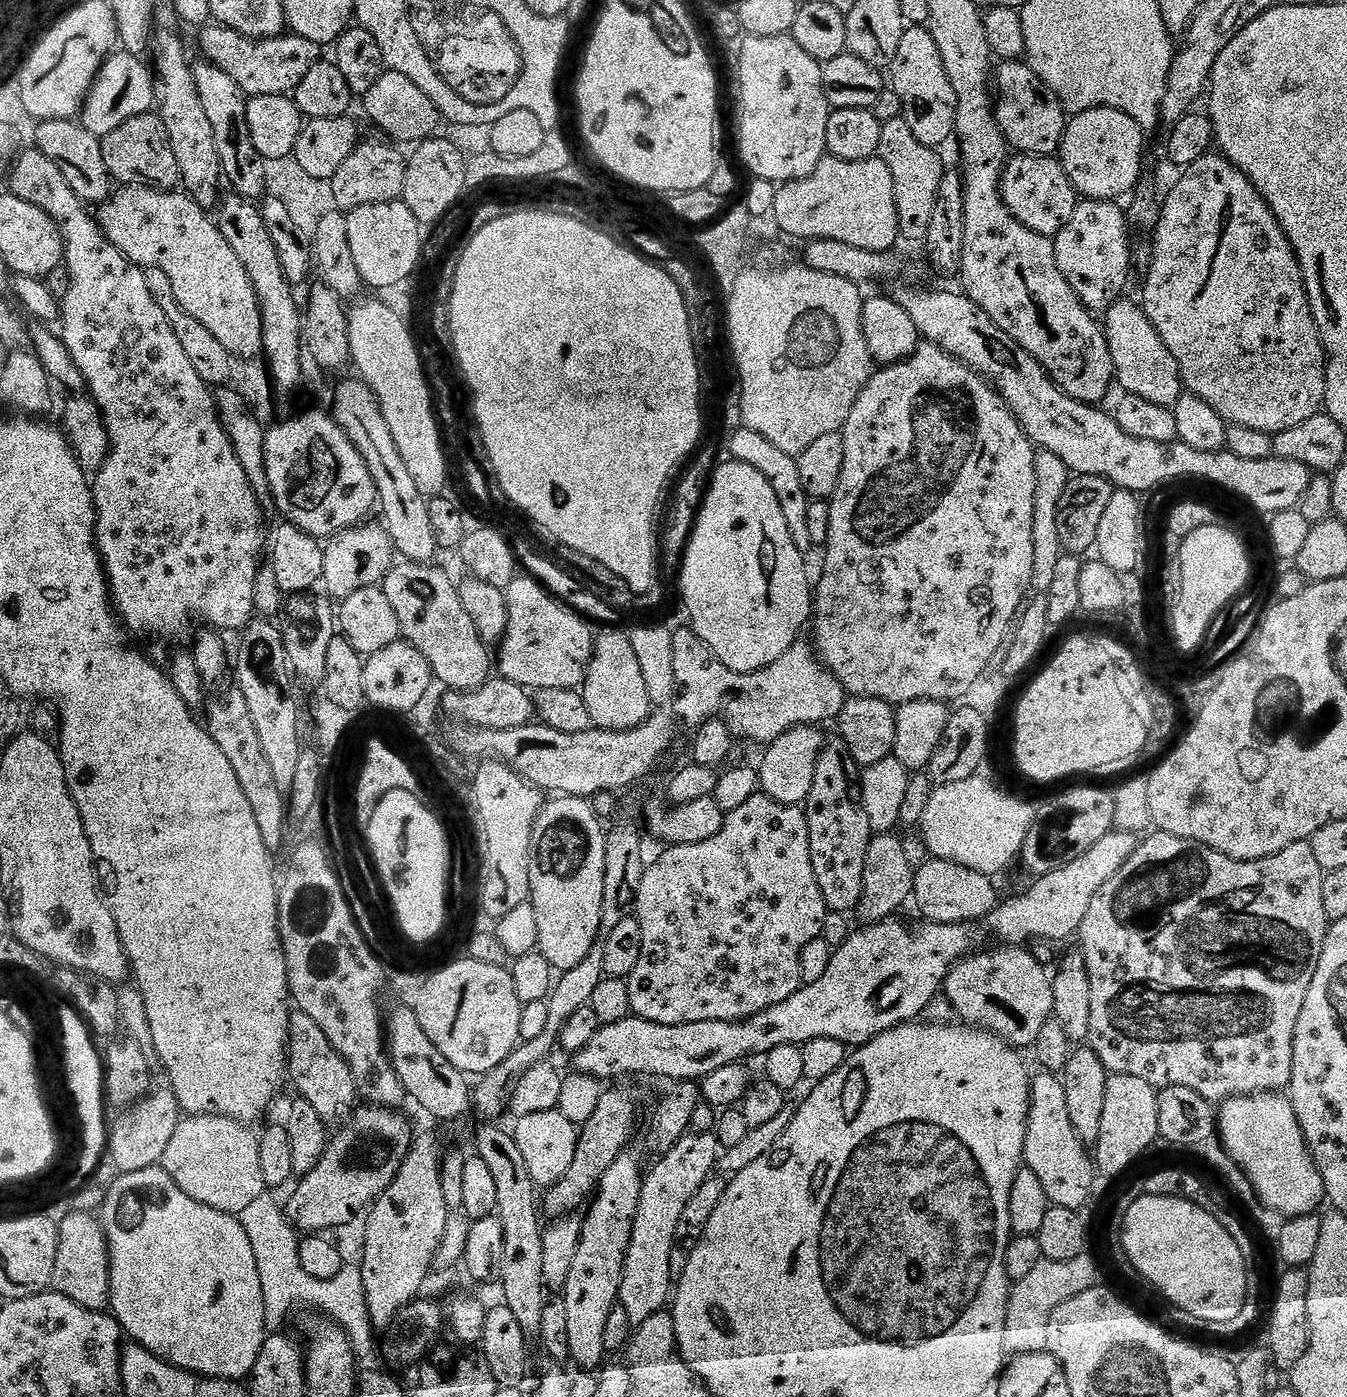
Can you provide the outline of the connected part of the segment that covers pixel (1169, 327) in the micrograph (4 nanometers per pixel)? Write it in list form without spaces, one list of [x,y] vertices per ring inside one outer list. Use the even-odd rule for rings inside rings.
[[[1209,154],[1198,158],[1198,162],[1194,162],[1191,166],[1183,169],[1180,181],[1176,185],[1167,189],[1164,197],[1164,209],[1160,215],[1160,221],[1156,224],[1152,240],[1152,265],[1148,268],[1148,277],[1144,280],[1144,300],[1142,299],[1142,307],[1144,312],[1150,318],[1150,322],[1154,326],[1154,330],[1158,330],[1158,334],[1162,338],[1162,342],[1166,342],[1166,346],[1170,350],[1170,354],[1174,354],[1174,358],[1180,367],[1180,379],[1183,387],[1187,391],[1192,392],[1198,398],[1202,398],[1202,402],[1210,402],[1210,406],[1214,406],[1214,410],[1218,410],[1218,414],[1229,425],[1237,424],[1238,426],[1246,426],[1250,430],[1262,430],[1269,434],[1275,434],[1282,430],[1290,430],[1290,426],[1298,426],[1302,422],[1306,422],[1306,418],[1317,415],[1324,408],[1324,391],[1326,390],[1326,382],[1324,377],[1326,375],[1326,353],[1324,350],[1324,341],[1320,338],[1320,331],[1316,325],[1316,319],[1312,313],[1312,307],[1308,301],[1308,291],[1304,285],[1304,275],[1300,269],[1300,263],[1296,257],[1296,252],[1292,249],[1292,244],[1286,238],[1286,234],[1282,230],[1280,223],[1276,221],[1276,215],[1270,210],[1270,206],[1260,197],[1259,190],[1254,187],[1247,176],[1244,176],[1233,164],[1228,161],[1223,155]]]

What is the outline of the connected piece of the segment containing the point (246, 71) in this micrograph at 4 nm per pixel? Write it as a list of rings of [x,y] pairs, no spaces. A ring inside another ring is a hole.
[[[213,23],[205,27],[200,36],[200,48],[207,59],[222,70],[229,72],[244,91],[244,95],[287,96],[295,93],[298,82],[306,78],[310,66],[322,58],[321,45],[295,34],[275,36],[269,40],[252,40],[223,24]]]

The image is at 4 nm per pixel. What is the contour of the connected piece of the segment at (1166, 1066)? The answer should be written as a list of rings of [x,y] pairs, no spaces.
[[[1159,830],[1145,835],[1122,870],[1118,870],[1118,874],[1094,894],[1094,902],[1090,902],[1090,910],[1086,910],[1086,918],[1078,933],[1078,948],[1084,954],[1086,970],[1090,974],[1090,1034],[1087,1043],[1094,1054],[1098,1054],[1107,1072],[1114,1076],[1142,1078],[1142,1082],[1157,1090],[1186,1086],[1186,1090],[1194,1090],[1194,1094],[1202,1094],[1202,1098],[1213,1102],[1287,1089],[1294,1070],[1294,1030],[1298,1026],[1298,1014],[1302,1014],[1302,1002],[1306,1002],[1310,982],[1314,982],[1314,970],[1330,927],[1322,906],[1324,874],[1322,866],[1318,866],[1318,858],[1314,858],[1311,843],[1306,840],[1294,842],[1294,846],[1286,846],[1286,850],[1270,858],[1242,862],[1226,858],[1226,854],[1218,854],[1204,844]]]

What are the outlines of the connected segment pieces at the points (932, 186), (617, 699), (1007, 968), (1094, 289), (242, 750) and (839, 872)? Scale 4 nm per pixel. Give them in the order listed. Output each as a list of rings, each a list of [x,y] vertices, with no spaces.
[[[903,118],[882,123],[878,159],[890,170],[890,178],[894,178],[896,213],[903,239],[922,242],[930,231],[934,202],[938,202],[938,186],[946,171],[946,165],[940,161],[940,154],[937,149],[927,148],[922,142],[918,142],[918,138],[914,138],[914,130],[910,130]]]
[[[627,631],[608,632],[595,641],[588,673],[584,675],[582,695],[597,728],[615,732],[630,730],[653,715],[654,706],[650,694],[646,694],[646,678],[642,678],[642,666],[638,654],[634,654],[632,637]]]
[[[996,947],[1000,948],[993,952],[977,951],[952,965],[942,985],[943,995],[948,995],[965,1025],[992,1032],[1017,1050],[1031,1049],[1038,1034],[1042,1034],[1042,1026],[1053,1019],[1052,976],[1027,952],[1027,947]]]
[[[1081,199],[1066,226],[1054,238],[1058,270],[1070,282],[1074,294],[1093,314],[1107,313],[1115,300],[1125,295],[1132,248],[1128,245],[1130,225],[1123,207],[1111,200]]]
[[[232,690],[225,696],[214,699],[207,705],[206,727],[214,738],[218,750],[226,754],[226,762],[234,769],[238,778],[238,786],[242,786],[242,794],[246,794],[246,802],[250,802],[250,810],[254,810],[254,822],[258,822],[258,831],[262,834],[262,842],[266,842],[269,852],[276,854],[284,844],[284,823],[290,820],[290,813],[286,807],[285,793],[280,792],[274,782],[273,771],[267,761],[262,748],[254,716],[246,704],[246,698],[239,690]]]
[[[839,747],[836,748],[821,748],[820,757],[814,766],[814,786],[810,786],[803,810],[810,834],[810,862],[814,866],[814,878],[818,878],[818,890],[822,890],[822,898],[831,911],[848,914],[858,907],[862,898],[862,874],[866,870],[866,854],[874,831],[861,801],[855,795],[852,797],[852,784],[848,781],[849,761],[845,753]]]

